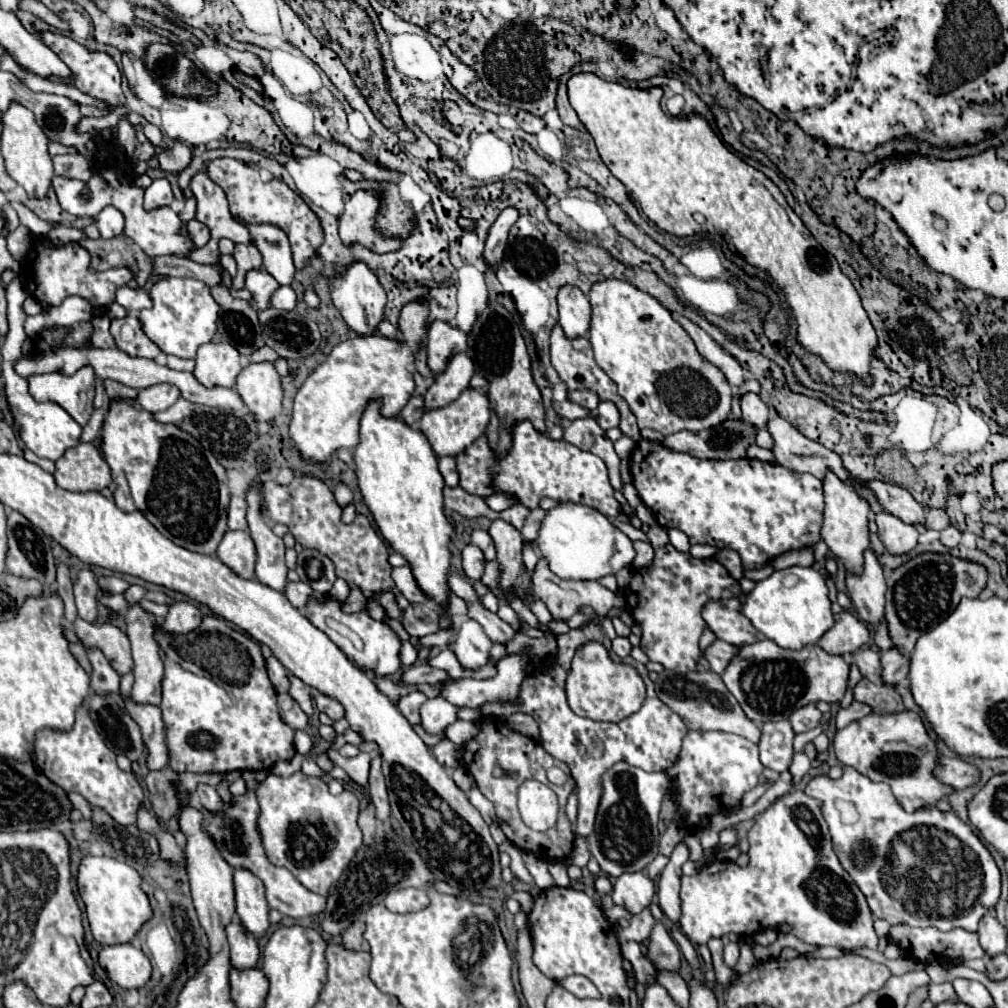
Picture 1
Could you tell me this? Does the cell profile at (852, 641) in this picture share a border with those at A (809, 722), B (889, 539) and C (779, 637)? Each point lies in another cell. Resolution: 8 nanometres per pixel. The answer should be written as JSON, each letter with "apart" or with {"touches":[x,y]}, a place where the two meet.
{"A":"apart","B":"apart","C":{"touches":[827,630]}}

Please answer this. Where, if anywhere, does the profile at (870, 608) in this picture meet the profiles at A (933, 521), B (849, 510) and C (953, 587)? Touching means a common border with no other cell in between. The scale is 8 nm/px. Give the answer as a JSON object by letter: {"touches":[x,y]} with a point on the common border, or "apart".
{"A":"apart","B":{"touches":[862,565]},"C":{"touches":[884,595]}}

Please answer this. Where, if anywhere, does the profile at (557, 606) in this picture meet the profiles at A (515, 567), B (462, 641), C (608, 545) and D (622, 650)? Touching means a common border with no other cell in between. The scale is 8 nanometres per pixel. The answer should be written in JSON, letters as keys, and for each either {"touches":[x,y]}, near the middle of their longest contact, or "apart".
{"A":{"touches":[531,586]},"B":"apart","C":{"touches":[559,576]},"D":"apart"}

